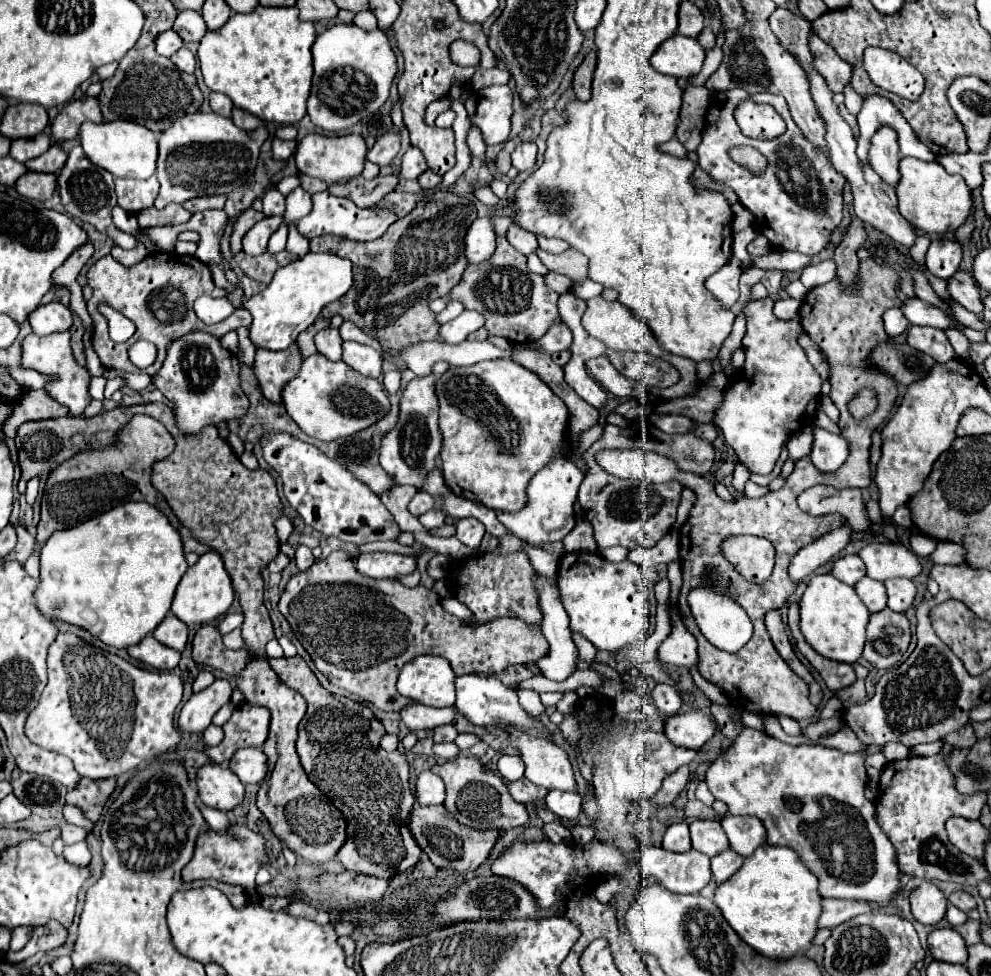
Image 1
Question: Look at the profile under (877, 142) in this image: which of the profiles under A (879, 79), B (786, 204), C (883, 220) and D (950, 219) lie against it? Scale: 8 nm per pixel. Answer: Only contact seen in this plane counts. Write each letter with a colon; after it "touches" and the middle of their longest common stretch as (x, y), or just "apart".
A: apart
B: apart
C: touches (881, 178)
D: touches (898, 172)

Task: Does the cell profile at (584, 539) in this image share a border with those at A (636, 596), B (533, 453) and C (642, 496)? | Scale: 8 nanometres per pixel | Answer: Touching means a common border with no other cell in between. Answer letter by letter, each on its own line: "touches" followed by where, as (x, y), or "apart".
A: touches (580, 551)
B: apart
C: touches (593, 530)

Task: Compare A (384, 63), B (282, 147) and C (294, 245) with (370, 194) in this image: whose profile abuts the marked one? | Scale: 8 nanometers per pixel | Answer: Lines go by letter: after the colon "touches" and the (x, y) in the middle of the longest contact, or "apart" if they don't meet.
A: apart
B: apart
C: apart

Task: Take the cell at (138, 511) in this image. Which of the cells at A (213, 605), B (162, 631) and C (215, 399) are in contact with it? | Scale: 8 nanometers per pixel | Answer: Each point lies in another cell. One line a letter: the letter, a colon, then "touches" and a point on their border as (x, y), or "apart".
A: touches (176, 588)
B: touches (159, 622)
C: apart

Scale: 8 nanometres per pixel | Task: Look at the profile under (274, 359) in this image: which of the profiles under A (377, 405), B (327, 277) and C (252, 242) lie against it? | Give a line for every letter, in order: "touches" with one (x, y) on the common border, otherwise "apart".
A: touches (289, 380)
B: touches (275, 351)
C: apart

